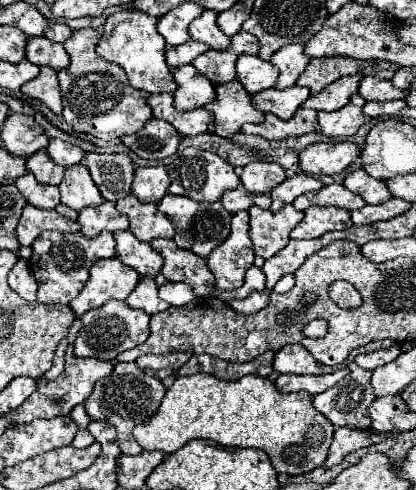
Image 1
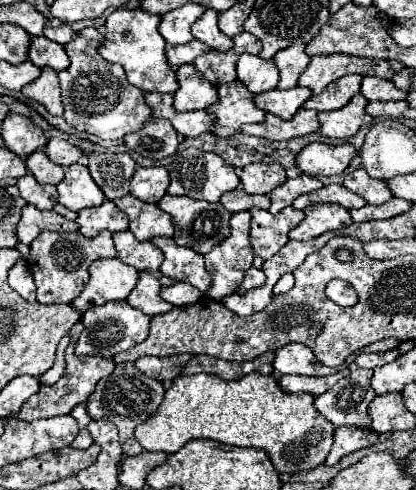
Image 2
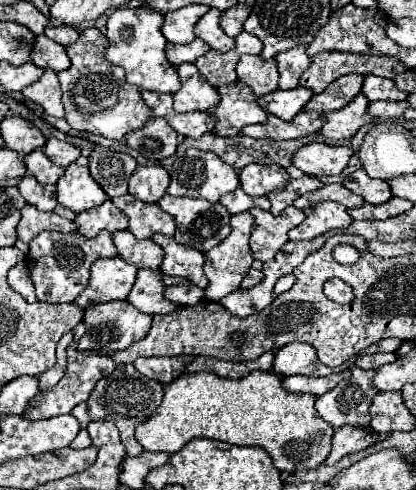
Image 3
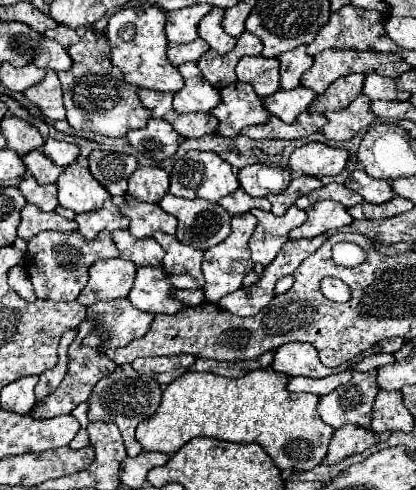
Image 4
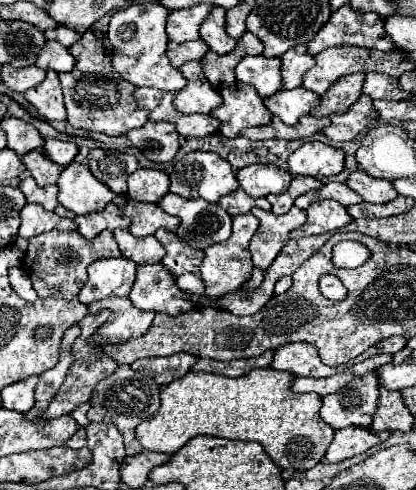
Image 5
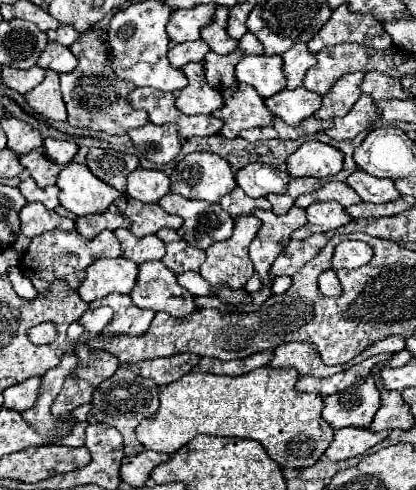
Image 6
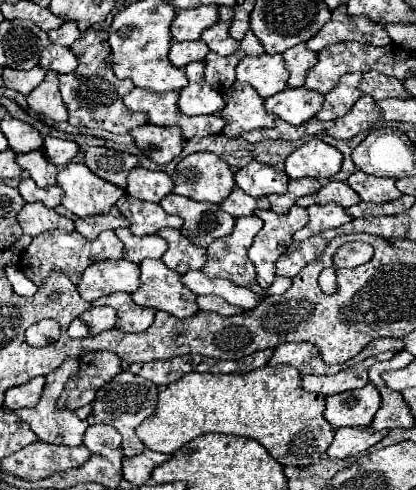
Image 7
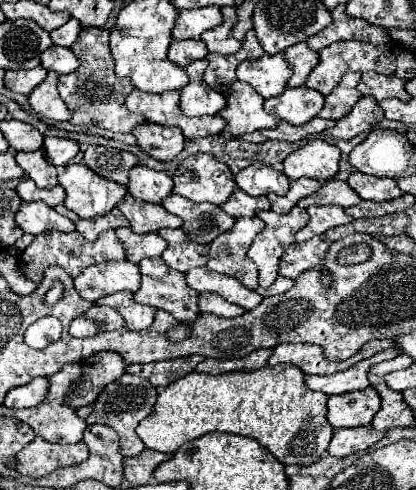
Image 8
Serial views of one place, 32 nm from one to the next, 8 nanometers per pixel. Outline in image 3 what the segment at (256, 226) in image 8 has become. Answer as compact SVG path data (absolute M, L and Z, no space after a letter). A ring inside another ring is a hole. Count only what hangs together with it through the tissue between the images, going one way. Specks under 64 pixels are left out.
M250 212L234 214L234 216L230 218L230 226L232 226L230 236L228 236L224 242L220 242L216 248L212 248L210 252L204 254L204 258L206 258L206 262L204 262L204 272L206 272L208 280L210 280L208 288L204 290L208 300L218 302L218 300L224 298L226 294L238 290L242 278L244 278L246 272L252 268L252 260L254 260L254 258L252 258L252 250L250 250L250 246L248 246L250 232L252 232L252 224L254 224L254 218L252 218Z

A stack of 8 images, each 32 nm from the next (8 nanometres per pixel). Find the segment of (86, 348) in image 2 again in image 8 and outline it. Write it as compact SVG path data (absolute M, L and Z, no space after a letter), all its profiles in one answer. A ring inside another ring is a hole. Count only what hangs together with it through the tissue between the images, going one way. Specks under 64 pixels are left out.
M116 292L112 296L104 296L94 304L106 304L106 306L114 306L118 310L118 314L124 318L126 322L126 330L144 330L154 322L154 314L156 308L152 306L144 306L138 304L132 298L132 292Z

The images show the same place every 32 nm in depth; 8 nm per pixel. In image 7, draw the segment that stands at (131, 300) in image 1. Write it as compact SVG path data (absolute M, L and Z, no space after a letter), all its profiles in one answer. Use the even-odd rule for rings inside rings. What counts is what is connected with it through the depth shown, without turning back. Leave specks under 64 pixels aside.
M162 260L140 264L140 286L132 292L132 300L138 306L164 310L182 320L198 312L196 294L180 284L180 274L166 268Z

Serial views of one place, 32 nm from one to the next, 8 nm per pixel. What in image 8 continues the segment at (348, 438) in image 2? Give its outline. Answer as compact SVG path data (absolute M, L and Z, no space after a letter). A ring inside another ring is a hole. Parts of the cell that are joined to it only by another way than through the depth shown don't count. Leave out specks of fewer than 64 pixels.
M358 426L358 428L340 428L334 430L334 438L328 446L328 454L336 458L346 458L352 454L360 454L374 446L378 440L384 438L386 432L378 432L372 426Z

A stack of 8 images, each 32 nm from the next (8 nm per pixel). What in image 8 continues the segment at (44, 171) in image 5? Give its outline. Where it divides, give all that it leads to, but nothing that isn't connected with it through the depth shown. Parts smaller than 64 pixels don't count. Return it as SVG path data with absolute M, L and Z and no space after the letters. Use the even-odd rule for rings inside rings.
M42 150L36 152L18 152L16 154L16 162L18 166L28 174L28 178L32 178L36 182L38 188L48 188L48 186L56 186L58 184L58 172L56 166L52 166Z

